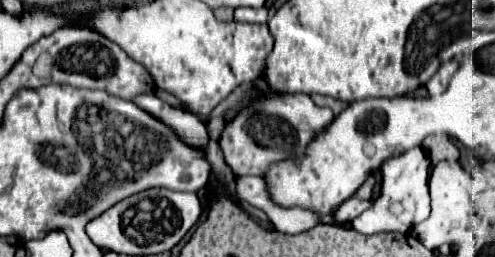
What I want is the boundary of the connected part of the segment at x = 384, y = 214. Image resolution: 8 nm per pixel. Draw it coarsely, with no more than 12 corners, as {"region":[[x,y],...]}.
{"region":[[424,148],[380,166],[380,198],[350,222],[372,235],[430,216]]}

